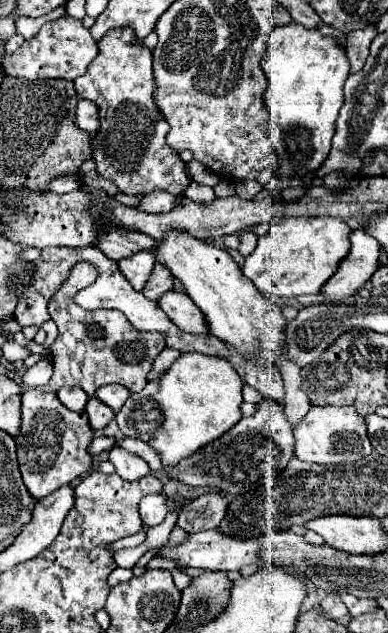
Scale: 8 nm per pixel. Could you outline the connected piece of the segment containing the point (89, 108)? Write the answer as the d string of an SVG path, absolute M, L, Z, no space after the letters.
M88 99L78 101L78 111L76 111L76 125L88 133L98 133L100 129L100 117L98 117L98 105Z

